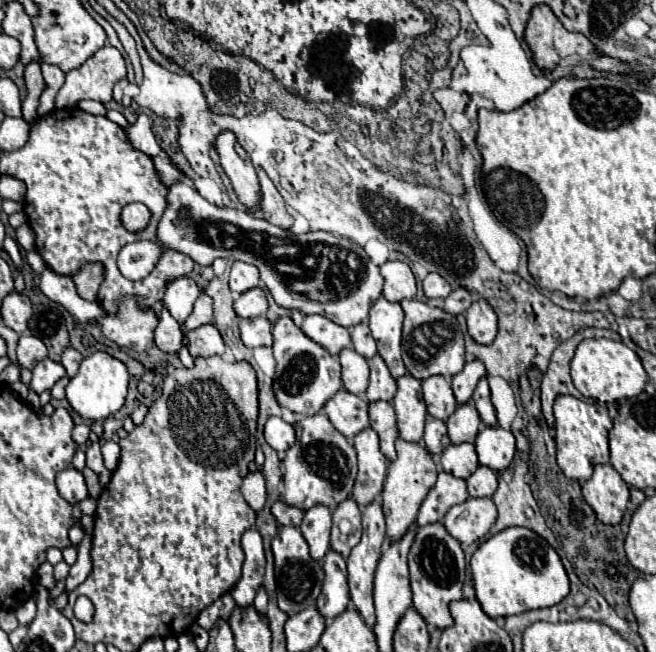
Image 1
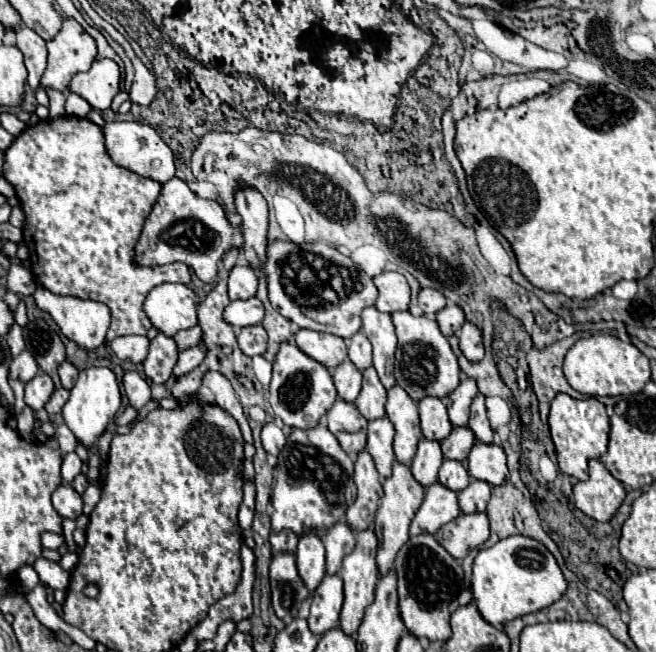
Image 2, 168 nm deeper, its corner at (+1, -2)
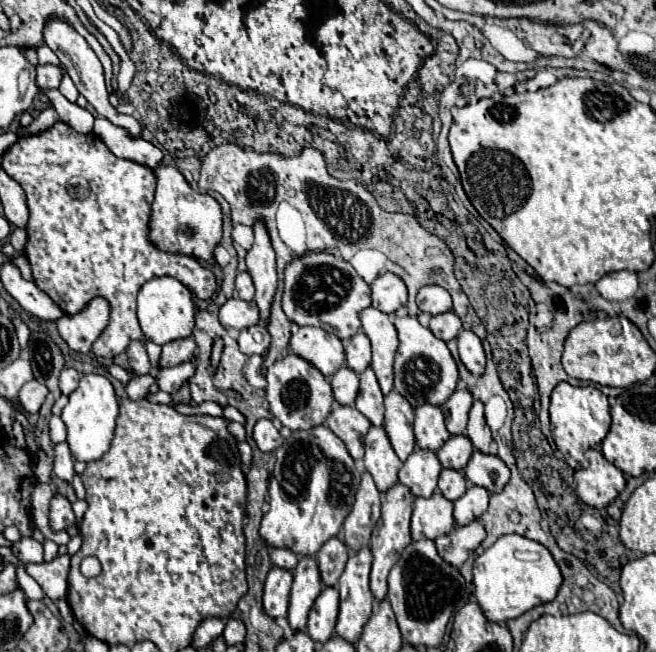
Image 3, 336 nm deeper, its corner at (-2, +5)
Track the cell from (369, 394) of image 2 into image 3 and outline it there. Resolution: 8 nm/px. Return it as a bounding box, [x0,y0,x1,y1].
[355,367,383,425]

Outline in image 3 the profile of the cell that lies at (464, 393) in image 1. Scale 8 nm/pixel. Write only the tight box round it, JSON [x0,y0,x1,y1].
[441,389,473,435]

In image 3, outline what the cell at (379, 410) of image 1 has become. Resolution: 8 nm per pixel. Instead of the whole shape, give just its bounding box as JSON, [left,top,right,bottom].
[365,427,401,491]

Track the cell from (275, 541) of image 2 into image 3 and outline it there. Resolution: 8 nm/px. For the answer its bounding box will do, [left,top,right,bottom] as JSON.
[271,547,299,569]

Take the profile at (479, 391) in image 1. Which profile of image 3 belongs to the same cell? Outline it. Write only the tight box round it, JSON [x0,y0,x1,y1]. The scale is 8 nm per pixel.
[467,401,493,453]

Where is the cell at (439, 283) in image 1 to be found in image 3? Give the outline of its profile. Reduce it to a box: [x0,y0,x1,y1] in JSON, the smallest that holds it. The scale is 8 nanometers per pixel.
[417,285,451,315]

